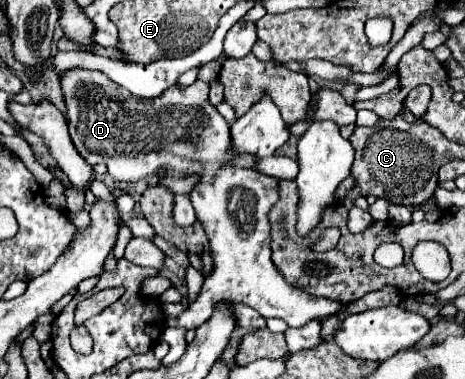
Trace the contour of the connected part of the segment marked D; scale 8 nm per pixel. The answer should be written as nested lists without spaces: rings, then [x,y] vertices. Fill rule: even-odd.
[[[71,68],[61,74],[59,82],[61,82],[63,98],[65,98],[71,140],[73,140],[77,152],[91,166],[105,164],[109,168],[109,174],[115,180],[123,180],[123,182],[137,182],[139,178],[145,178],[145,176],[157,174],[157,172],[161,172],[163,178],[187,178],[187,176],[201,178],[189,192],[189,200],[195,208],[197,220],[201,222],[201,226],[207,234],[213,268],[211,268],[209,276],[205,276],[203,288],[201,288],[199,296],[195,298],[195,302],[187,304],[187,308],[177,318],[167,318],[165,320],[167,326],[193,330],[195,326],[203,324],[211,316],[213,306],[225,298],[233,300],[237,304],[251,306],[263,318],[281,318],[289,326],[303,326],[311,318],[321,320],[323,316],[333,316],[333,314],[341,312],[341,302],[317,298],[317,296],[307,294],[301,288],[289,286],[289,282],[285,282],[283,274],[273,264],[269,210],[279,200],[279,180],[273,176],[259,174],[253,168],[233,166],[233,142],[229,136],[231,124],[209,102],[209,84],[207,82],[197,80],[189,86],[173,84],[171,88],[167,88],[161,96],[157,96],[153,100],[133,96],[129,90],[117,86],[107,74],[103,74],[99,70]]]

